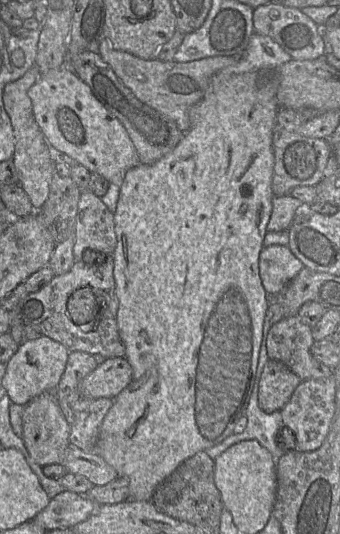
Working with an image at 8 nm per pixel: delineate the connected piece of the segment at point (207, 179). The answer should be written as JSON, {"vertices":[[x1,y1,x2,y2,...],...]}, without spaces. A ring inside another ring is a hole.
{"vertices":[[254,33,238,63,216,73,211,78,202,100,189,110,190,127,179,144,153,164,138,164,130,168,123,178,117,209,114,212,117,236,114,251,114,278,116,294,119,298,118,330,125,344,125,358,130,363,133,374,129,385,113,398,112,407,102,421,95,452,116,470,118,477,128,478,129,498,127,500,151,500,156,486,184,460,199,451,221,443,232,435,236,422,245,415,256,376,263,324,269,307,269,295,259,274,259,256,268,232,267,225,272,213,273,200,272,137,278,112,277,80,273,71,291,59,291,56,272,38]]}

